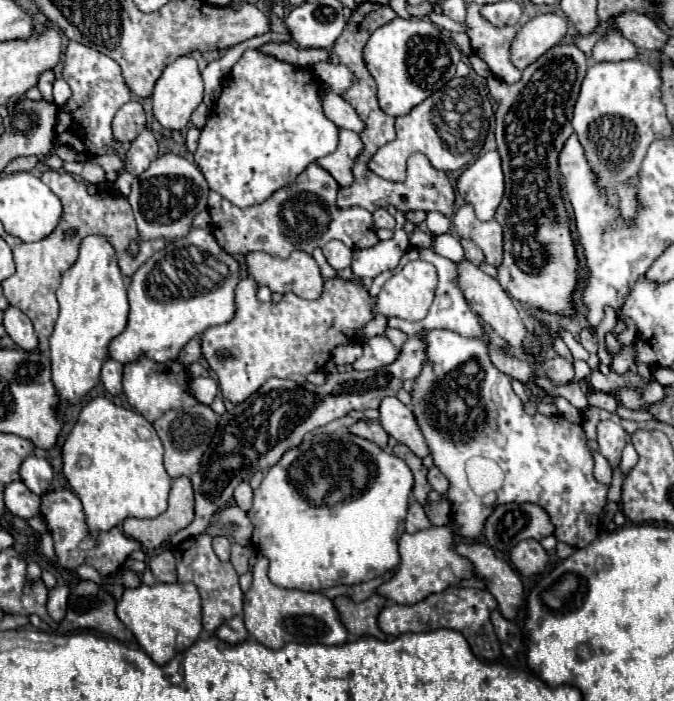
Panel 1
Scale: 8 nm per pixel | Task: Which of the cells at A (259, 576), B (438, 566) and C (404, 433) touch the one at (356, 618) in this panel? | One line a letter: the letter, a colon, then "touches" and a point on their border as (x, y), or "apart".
A: touches (339, 617)
B: touches (382, 596)
C: apart

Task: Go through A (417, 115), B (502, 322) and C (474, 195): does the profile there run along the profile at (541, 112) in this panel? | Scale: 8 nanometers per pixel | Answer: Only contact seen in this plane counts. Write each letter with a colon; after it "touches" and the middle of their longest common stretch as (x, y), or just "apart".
A: touches (490, 98)
B: touches (503, 288)
C: touches (503, 176)

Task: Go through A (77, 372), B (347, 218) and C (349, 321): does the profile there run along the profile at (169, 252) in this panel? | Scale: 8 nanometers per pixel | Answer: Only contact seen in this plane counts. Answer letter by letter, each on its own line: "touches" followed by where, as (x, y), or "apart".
A: touches (125, 324)
B: touches (219, 244)
C: touches (233, 314)

